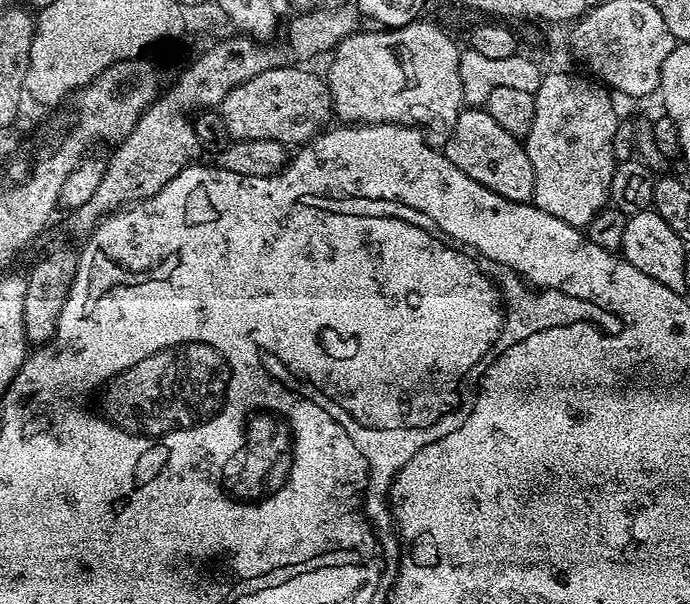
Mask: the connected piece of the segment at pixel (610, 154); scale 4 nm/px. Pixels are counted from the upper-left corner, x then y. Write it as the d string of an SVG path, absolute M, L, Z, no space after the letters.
M548 72L534 94L534 126L523 141L534 166L532 200L536 207L579 229L609 207L611 178L618 163L612 145L616 140L616 108L608 97L609 89L593 83L568 72Z

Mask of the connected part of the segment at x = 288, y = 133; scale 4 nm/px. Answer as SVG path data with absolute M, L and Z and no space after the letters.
M293 66L266 70L230 90L220 103L218 115L224 119L224 128L232 135L231 139L237 142L266 138L289 146L303 146L313 139L329 123L328 116L330 120L333 115L332 95L327 79L306 69Z

